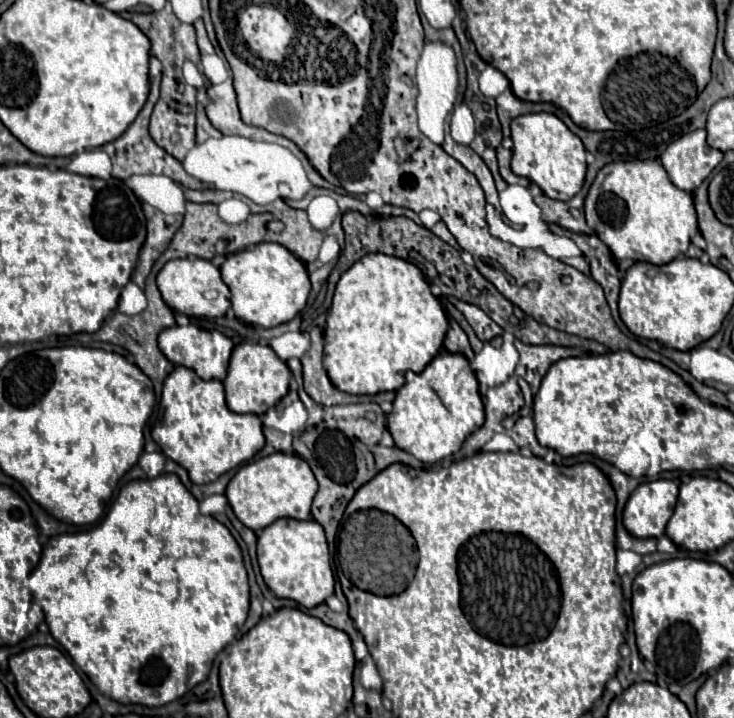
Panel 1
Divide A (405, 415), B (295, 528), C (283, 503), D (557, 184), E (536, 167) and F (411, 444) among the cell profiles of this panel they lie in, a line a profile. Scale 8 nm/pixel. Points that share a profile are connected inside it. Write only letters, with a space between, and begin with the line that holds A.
A F
B
C
D E

